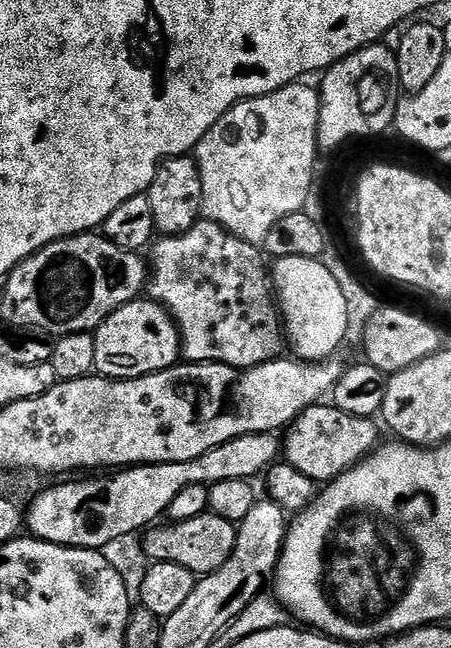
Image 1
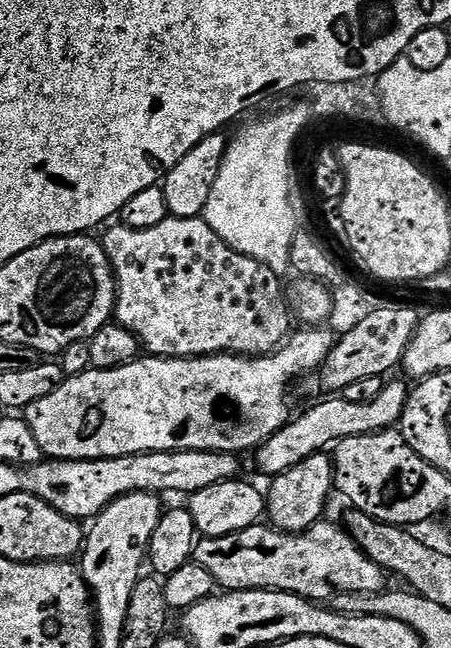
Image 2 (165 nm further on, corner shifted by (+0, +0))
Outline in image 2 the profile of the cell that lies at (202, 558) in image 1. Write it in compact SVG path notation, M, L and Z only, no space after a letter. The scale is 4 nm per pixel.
M261 522L251 524L246 530L238 530L234 534L205 536L194 549L194 560L206 570L210 570L217 585L229 592L246 591L251 588L270 588L277 592L293 592L313 602L328 602L333 596L342 595L344 592L382 593L386 588L384 585L385 570L376 565L355 544L350 533L336 522L334 524L327 524L327 522L312 524L304 532L291 534Z

